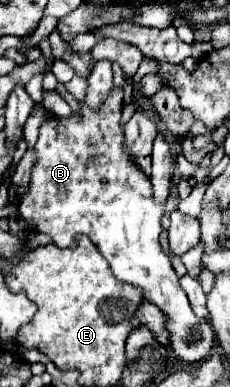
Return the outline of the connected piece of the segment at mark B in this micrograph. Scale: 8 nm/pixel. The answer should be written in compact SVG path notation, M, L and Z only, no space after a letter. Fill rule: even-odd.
M74 74L74 78L66 84L66 90L78 100L80 112L72 112L70 116L50 116L40 126L40 136L34 146L36 152L36 164L32 166L32 182L26 188L26 194L22 196L18 210L28 210L28 214L22 214L22 218L40 234L46 234L52 238L52 242L58 248L72 248L78 240L78 236L88 236L100 250L100 254L108 260L114 276L120 282L128 282L132 286L138 286L144 290L144 298L152 304L156 304L166 314L166 330L170 332L170 344L176 352L176 356L186 364L196 364L202 358L206 358L212 352L214 346L214 330L208 326L204 318L198 318L190 302L186 298L186 292L180 286L180 278L172 268L170 258L164 254L160 246L160 218L164 216L164 204L156 204L152 196L152 184L150 178L140 170L140 166L130 156L130 150L126 146L124 138L124 126L122 126L122 106L124 106L124 92L122 88L112 88L106 100L98 106L98 110L86 106L86 90L88 90L88 78Z

